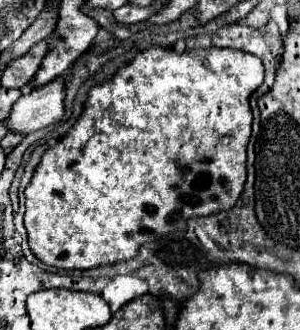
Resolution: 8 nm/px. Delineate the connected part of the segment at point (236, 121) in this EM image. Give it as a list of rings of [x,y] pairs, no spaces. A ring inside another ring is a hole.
[[[151,45],[139,51],[133,61],[119,67],[111,79],[107,79],[105,83],[93,85],[87,95],[87,101],[83,103],[81,117],[75,121],[69,133],[53,149],[43,153],[39,165],[33,171],[31,183],[25,189],[25,229],[27,229],[29,247],[35,253],[35,257],[57,269],[91,269],[99,265],[109,265],[123,259],[131,259],[133,253],[137,253],[139,245],[159,237],[159,233],[155,231],[169,233],[173,229],[183,229],[185,221],[193,215],[213,215],[213,213],[231,209],[237,203],[247,179],[245,149],[251,135],[249,95],[261,83],[263,83],[263,63],[259,57],[251,53],[231,49],[231,47],[185,49],[183,53],[177,53],[173,47]]]

